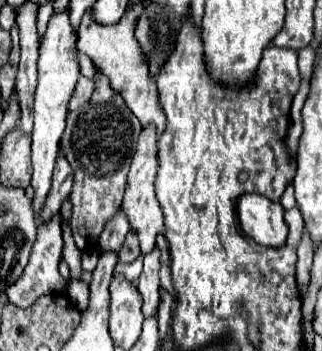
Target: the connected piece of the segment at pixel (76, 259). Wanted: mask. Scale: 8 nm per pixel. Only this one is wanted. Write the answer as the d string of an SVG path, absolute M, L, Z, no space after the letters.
M62 224L62 235L64 235L64 261L70 267L70 279L80 279L80 273L82 273L82 269L80 269L80 249L74 243L70 225Z

